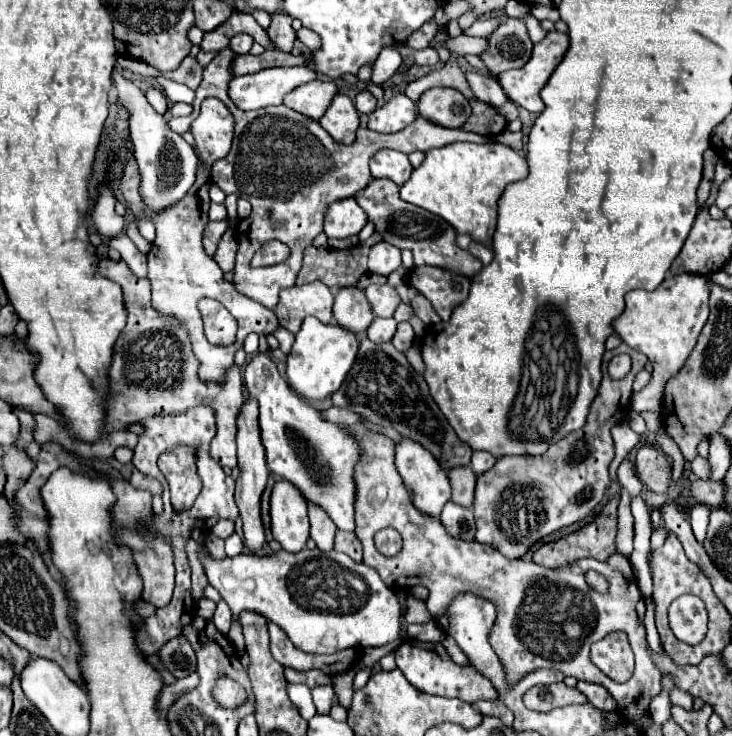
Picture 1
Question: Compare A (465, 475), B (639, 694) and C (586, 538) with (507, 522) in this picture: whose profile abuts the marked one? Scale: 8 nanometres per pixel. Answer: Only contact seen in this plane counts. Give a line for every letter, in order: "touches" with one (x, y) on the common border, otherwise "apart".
A: touches (474, 491)
B: touches (497, 549)
C: touches (600, 507)

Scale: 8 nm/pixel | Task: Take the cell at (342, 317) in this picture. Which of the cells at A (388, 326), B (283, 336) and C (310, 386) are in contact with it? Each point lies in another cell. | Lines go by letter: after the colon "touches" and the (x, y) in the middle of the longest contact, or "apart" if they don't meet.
A: touches (369, 325)
B: apart
C: touches (346, 328)

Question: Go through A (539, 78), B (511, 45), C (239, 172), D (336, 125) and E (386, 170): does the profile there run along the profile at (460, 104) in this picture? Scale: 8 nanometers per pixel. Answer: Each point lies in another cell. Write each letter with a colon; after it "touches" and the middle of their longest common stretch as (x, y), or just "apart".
A: apart
B: apart
C: touches (439, 125)
D: apart
E: apart

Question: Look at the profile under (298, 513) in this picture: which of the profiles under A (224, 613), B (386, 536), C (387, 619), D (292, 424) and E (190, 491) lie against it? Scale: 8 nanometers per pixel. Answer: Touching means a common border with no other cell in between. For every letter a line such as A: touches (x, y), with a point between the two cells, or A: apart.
A: apart
B: apart
C: touches (293, 552)
D: touches (296, 488)
E: apart

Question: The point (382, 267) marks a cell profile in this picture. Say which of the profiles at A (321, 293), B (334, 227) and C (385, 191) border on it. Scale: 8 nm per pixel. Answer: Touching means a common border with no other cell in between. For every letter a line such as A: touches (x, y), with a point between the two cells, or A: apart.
A: apart
B: apart
C: touches (391, 244)

